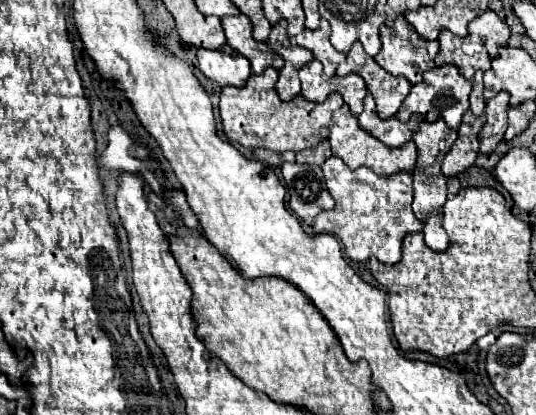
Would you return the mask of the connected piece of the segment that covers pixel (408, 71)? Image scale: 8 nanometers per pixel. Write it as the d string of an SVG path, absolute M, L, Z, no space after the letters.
M401 17L393 27L381 25L381 51L375 61L395 77L405 77L411 85L421 83L427 69L433 69L435 55L439 51L437 41L423 41Z

